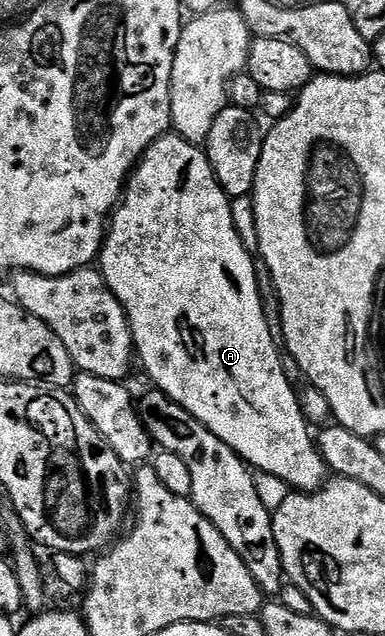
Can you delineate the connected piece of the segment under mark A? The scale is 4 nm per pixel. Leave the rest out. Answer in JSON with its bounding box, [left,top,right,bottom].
[97,135,329,491]

